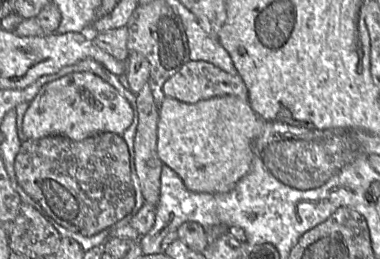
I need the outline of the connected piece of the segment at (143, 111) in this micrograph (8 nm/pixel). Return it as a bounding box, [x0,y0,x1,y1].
[134,82,164,205]

